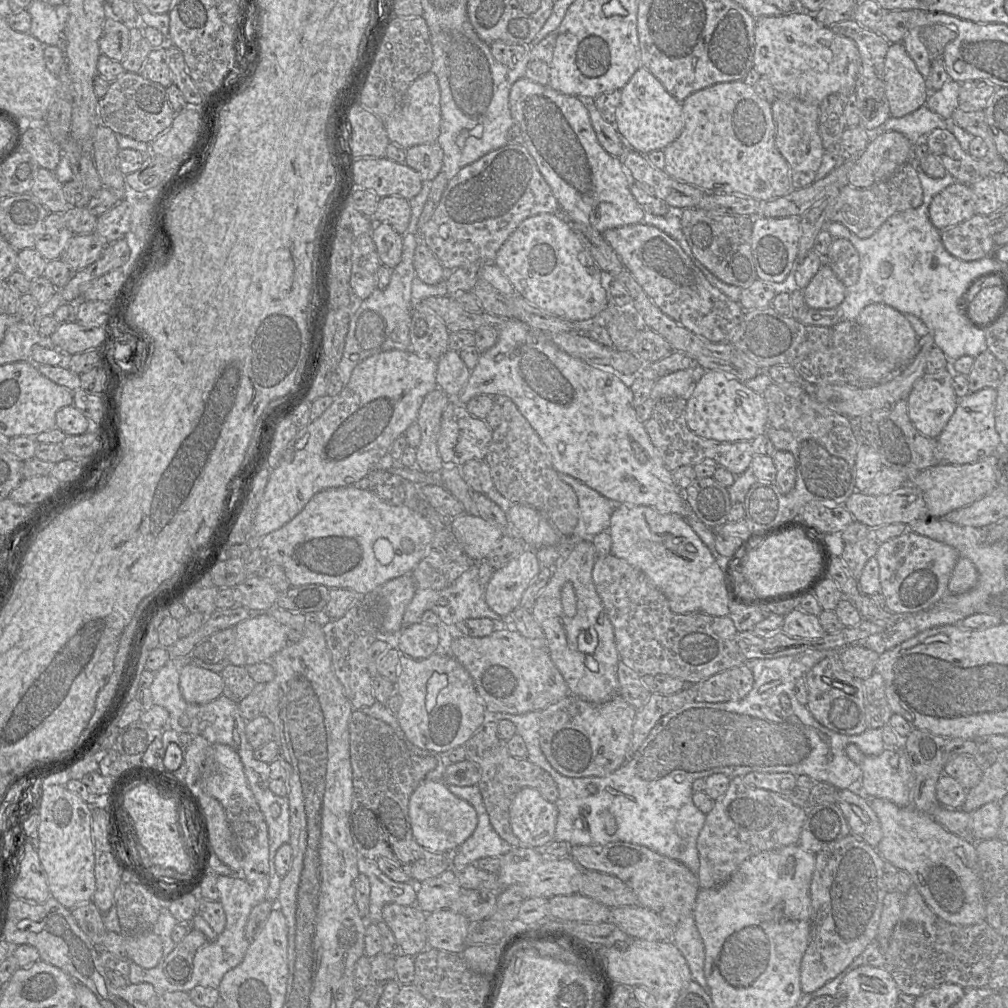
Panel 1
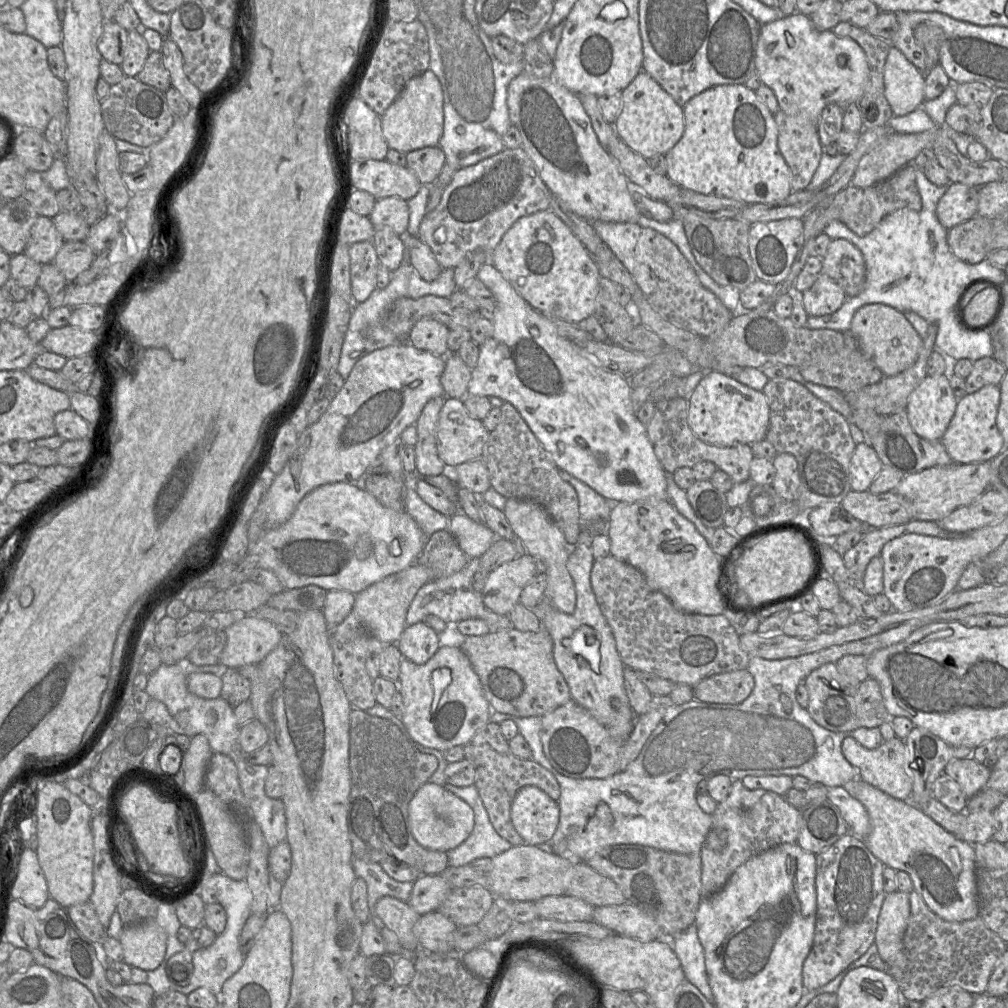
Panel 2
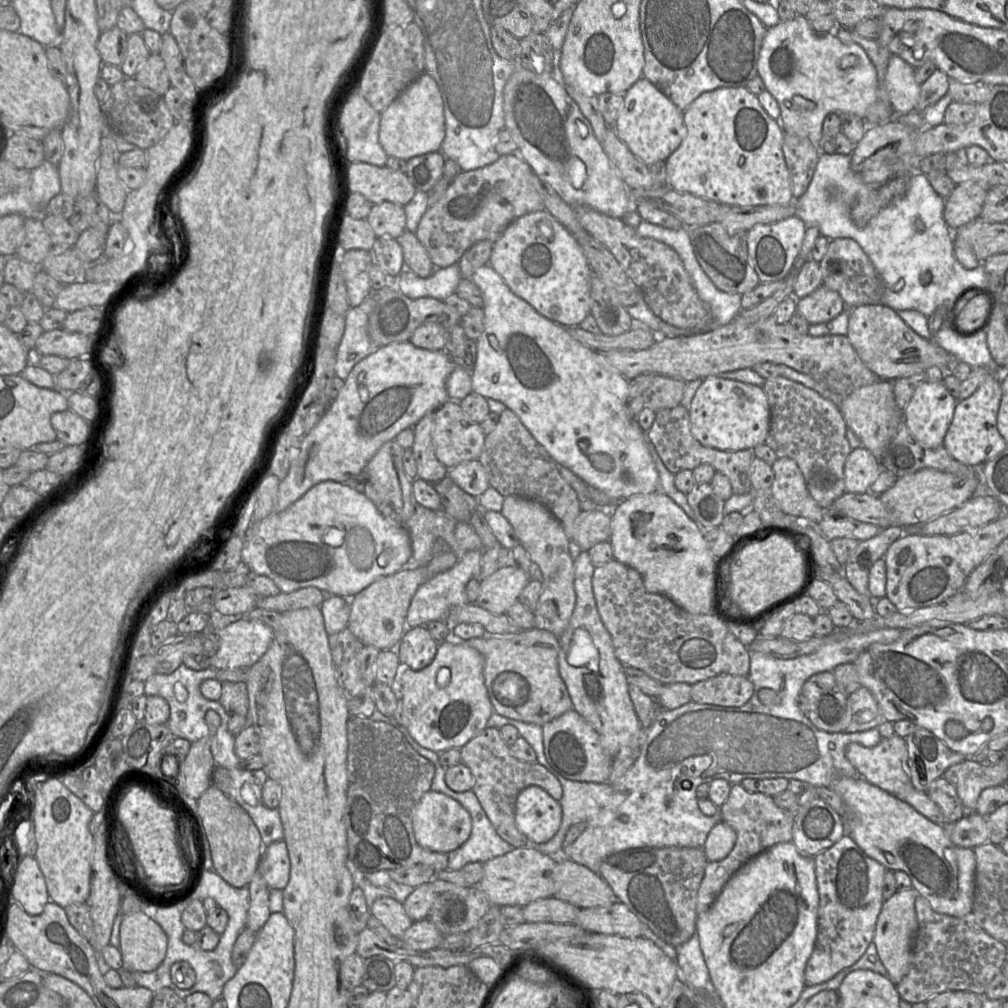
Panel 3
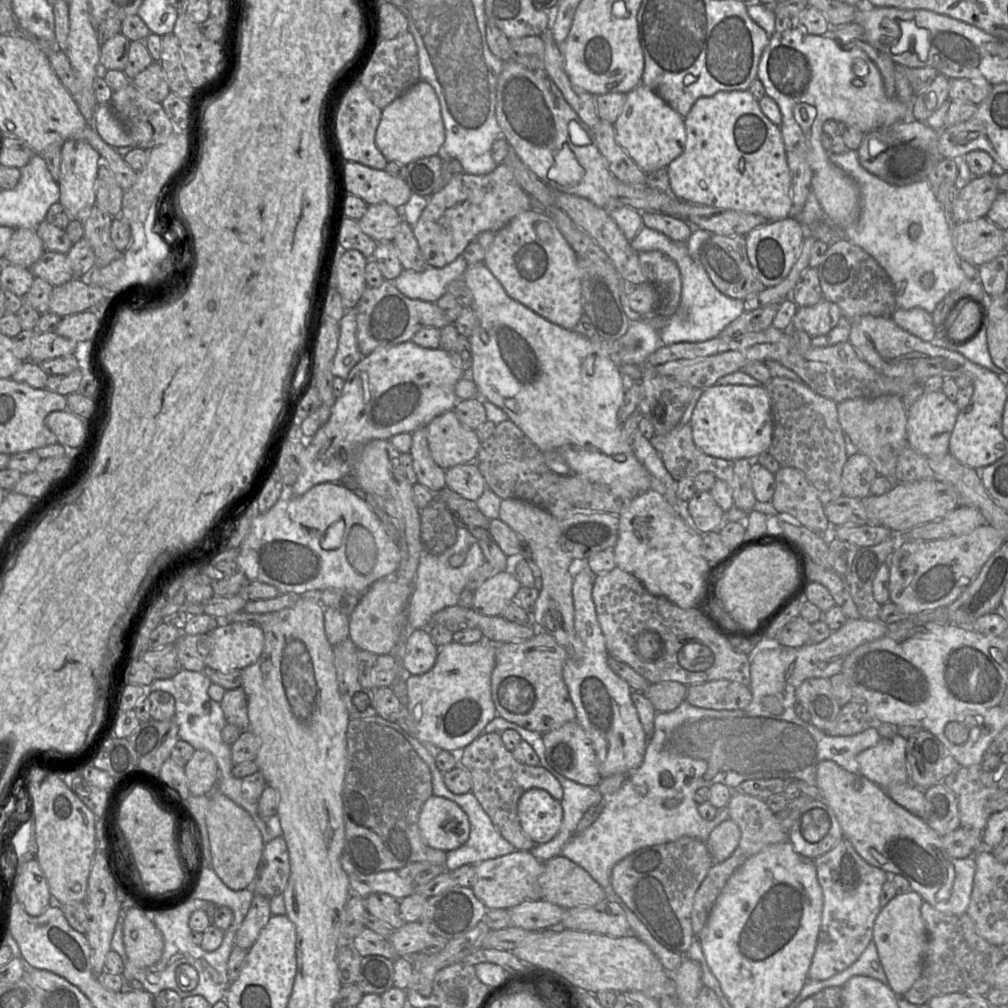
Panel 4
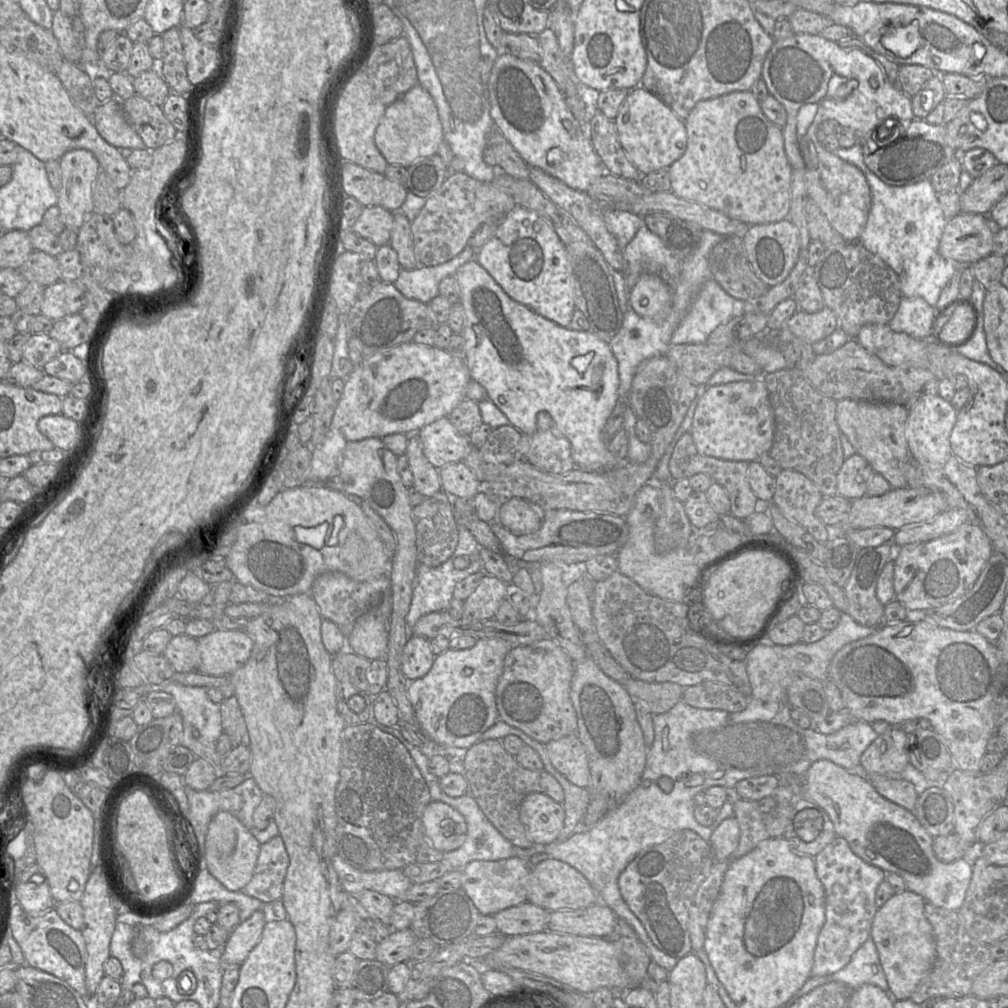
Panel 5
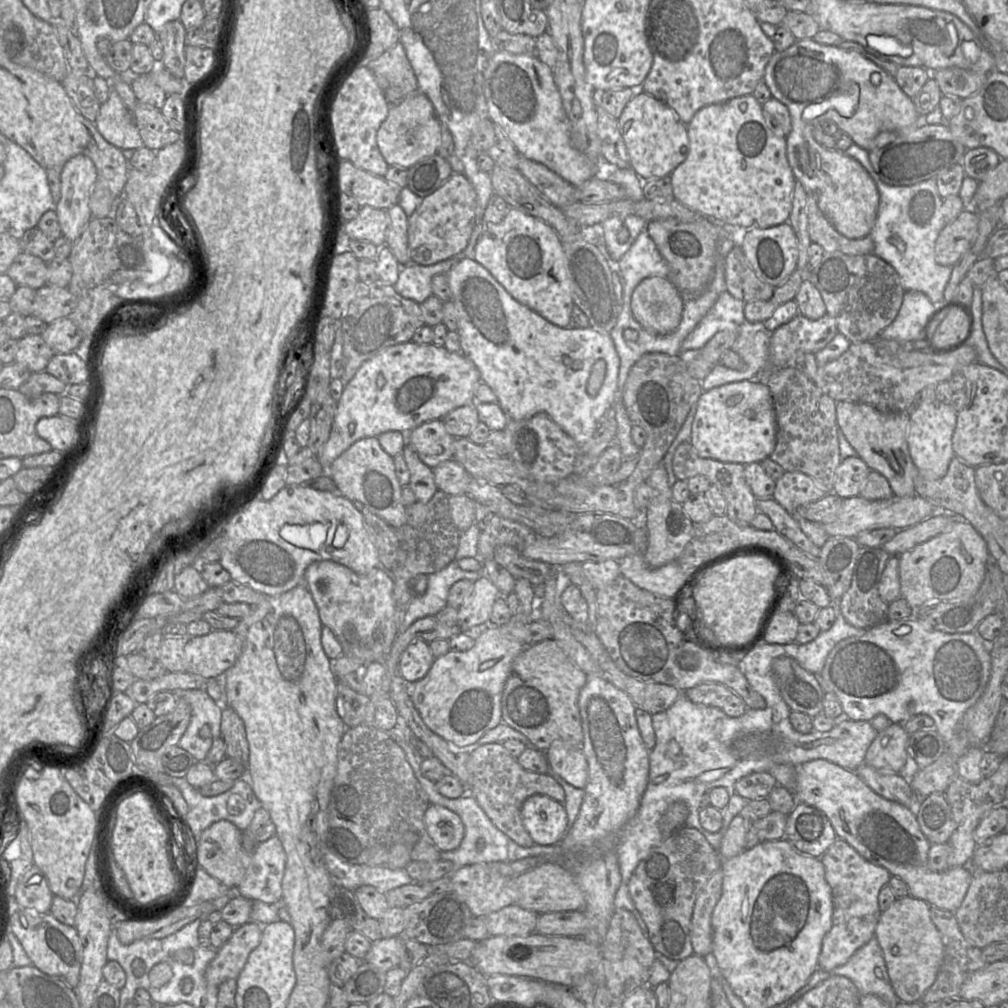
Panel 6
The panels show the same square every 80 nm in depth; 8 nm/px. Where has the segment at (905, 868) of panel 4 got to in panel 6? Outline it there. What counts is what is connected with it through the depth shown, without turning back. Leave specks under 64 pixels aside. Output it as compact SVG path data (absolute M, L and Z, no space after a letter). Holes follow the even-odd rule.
M825 759L805 762L796 767L796 773L797 784L793 794L797 802L808 804L822 811L831 822L838 838L845 840L869 862L887 869L891 876L902 879L907 884L909 895L912 897L950 912L955 912L961 906L972 881L974 868L968 864L942 872L930 870L928 851L931 843L921 831L916 815L911 809L878 795L855 771L840 767Z

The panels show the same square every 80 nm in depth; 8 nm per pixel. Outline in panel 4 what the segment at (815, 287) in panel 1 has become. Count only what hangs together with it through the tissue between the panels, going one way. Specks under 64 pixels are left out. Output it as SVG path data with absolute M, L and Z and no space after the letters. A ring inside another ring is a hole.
M822 298L809 307L798 307L791 327L805 331L811 338L827 335L839 322L841 309L836 303Z

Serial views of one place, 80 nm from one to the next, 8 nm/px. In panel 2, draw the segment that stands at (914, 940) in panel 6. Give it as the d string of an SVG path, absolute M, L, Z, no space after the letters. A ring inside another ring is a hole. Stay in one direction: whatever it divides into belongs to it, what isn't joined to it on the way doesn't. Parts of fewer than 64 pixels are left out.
M894 891L890 894L885 895L885 898L883 900L880 913L878 916L874 943L878 949L878 953L881 959L887 964L887 971L888 971L888 965L893 965L893 962L896 956L902 949L903 936L908 924L909 916L910 916L910 902L909 902L908 892Z

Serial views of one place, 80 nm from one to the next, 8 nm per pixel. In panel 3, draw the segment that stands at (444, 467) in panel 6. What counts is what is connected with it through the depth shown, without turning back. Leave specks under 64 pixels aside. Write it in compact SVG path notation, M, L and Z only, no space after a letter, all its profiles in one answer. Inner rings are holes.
M478 459L464 461L447 469L447 476L473 497L478 498L490 487L485 469Z

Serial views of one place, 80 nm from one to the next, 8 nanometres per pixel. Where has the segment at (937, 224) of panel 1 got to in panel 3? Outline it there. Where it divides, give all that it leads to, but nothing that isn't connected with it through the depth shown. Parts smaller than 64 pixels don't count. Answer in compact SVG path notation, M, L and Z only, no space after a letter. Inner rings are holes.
M975 182L957 184L944 202L943 217L951 231L980 218L988 189Z

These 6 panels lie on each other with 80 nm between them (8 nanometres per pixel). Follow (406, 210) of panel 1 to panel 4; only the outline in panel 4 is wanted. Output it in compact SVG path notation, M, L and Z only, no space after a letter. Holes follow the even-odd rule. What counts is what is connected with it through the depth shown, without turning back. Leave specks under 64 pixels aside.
M388 203L369 204L358 221L364 233L376 242L393 241L403 220L401 209Z

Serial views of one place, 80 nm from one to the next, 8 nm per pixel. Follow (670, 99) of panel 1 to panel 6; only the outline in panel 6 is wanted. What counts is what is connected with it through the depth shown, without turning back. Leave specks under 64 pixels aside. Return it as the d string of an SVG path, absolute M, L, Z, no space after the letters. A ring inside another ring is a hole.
M646 92L630 99L617 119L617 124L629 156L630 168L641 180L670 176L688 155L686 125L670 107Z

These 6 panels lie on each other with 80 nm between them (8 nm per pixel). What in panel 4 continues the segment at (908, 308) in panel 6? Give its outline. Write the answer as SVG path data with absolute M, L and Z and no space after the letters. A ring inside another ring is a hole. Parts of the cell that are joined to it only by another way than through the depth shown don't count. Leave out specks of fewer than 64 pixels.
M896 308L891 317L899 327L923 341L930 342L937 335L932 315L922 308Z

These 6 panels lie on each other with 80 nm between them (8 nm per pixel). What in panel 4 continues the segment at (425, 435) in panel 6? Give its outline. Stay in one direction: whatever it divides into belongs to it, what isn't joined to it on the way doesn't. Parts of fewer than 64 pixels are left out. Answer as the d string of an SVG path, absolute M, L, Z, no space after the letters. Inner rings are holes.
M453 410L433 418L426 431L430 454L442 469L475 461L481 441L474 430L460 423Z

